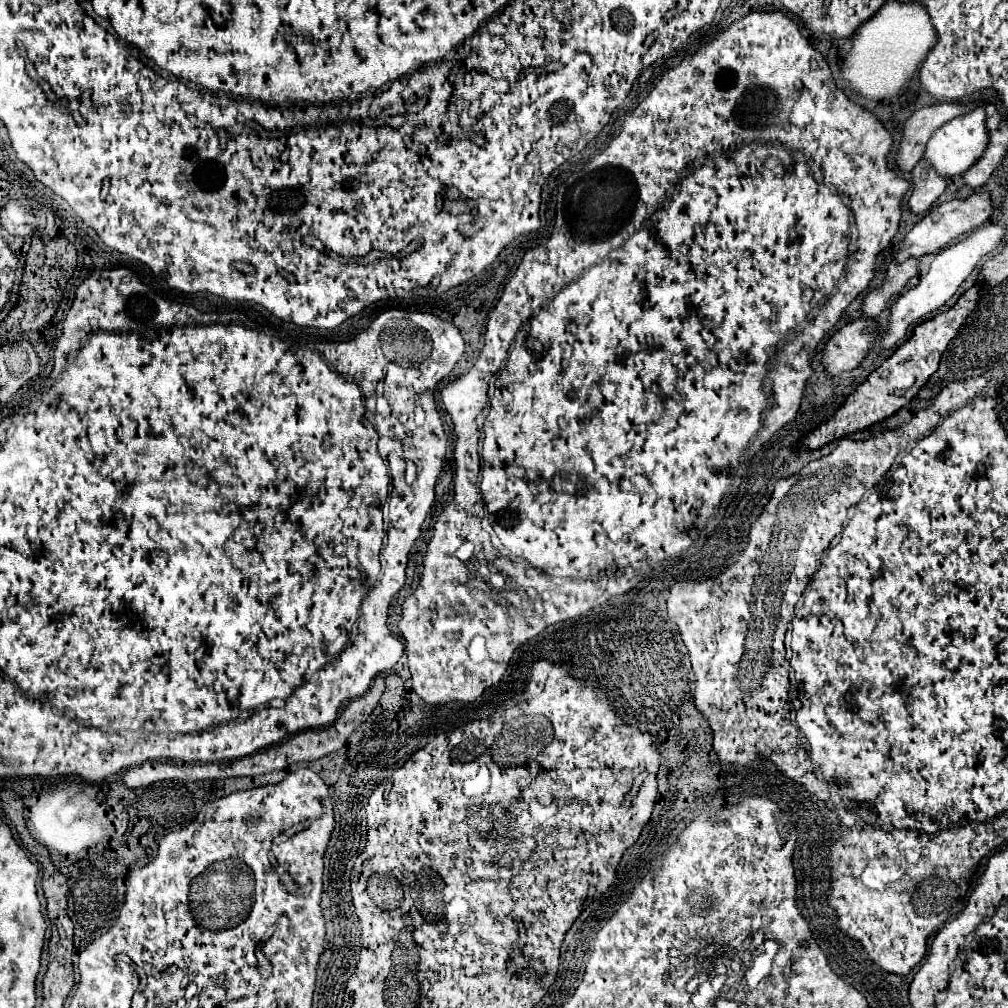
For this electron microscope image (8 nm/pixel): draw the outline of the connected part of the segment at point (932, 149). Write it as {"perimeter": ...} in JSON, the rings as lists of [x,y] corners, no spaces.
{"perimeter":[[[976,108],[970,114],[954,118],[952,122],[940,126],[930,138],[924,158],[934,166],[938,174],[952,178],[968,170],[968,166],[972,166],[972,162],[976,162],[976,158],[984,154],[984,146],[988,146],[988,128],[984,126],[984,108]]]}

